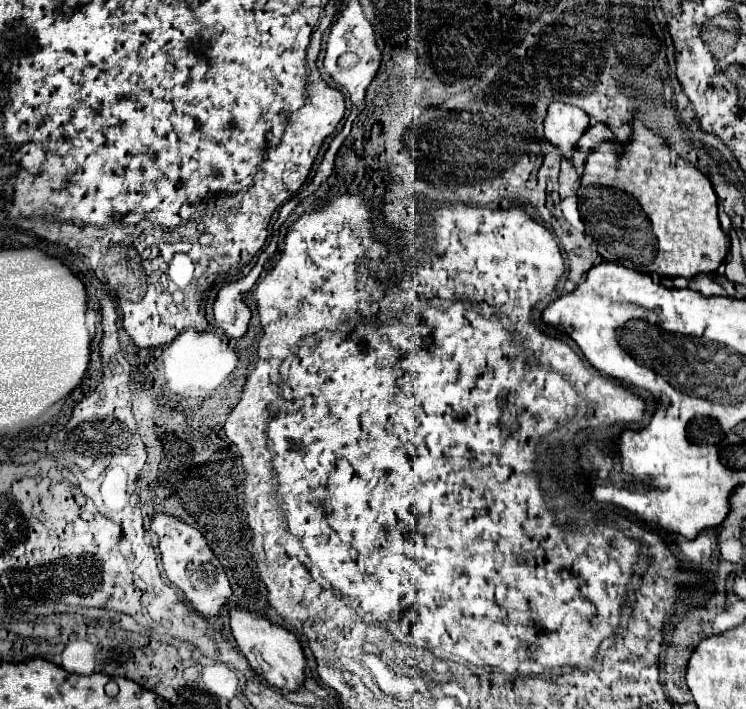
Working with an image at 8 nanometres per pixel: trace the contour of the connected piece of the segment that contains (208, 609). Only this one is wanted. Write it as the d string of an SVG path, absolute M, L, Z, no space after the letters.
M154 512L150 516L150 528L158 534L162 566L164 566L168 580L184 592L186 600L192 604L192 608L196 612L200 612L202 616L208 616L208 618L218 616L220 608L228 604L232 590L230 590L230 584L226 578L226 570L212 554L206 538L196 528L192 528L186 522L174 518L174 516L168 516L164 512Z

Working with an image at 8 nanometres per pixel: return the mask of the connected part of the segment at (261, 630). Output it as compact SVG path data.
M230 606L228 612L230 612L232 634L238 642L238 648L246 656L248 664L252 666L252 670L256 670L274 688L280 690L286 688L290 692L300 690L304 682L304 668L306 668L306 658L300 648L300 640L290 630L272 624L266 616L250 612L248 608Z

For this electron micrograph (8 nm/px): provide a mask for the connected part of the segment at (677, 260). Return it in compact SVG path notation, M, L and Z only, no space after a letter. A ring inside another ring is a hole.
M634 120L632 142L622 144L622 148L600 144L600 148L588 154L580 184L582 188L578 188L576 196L578 212L586 226L586 234L592 236L606 262L622 262L626 268L638 272L690 280L698 274L716 272L730 252L730 238L720 226L718 198L710 180L690 162L672 156L668 144L640 120Z

